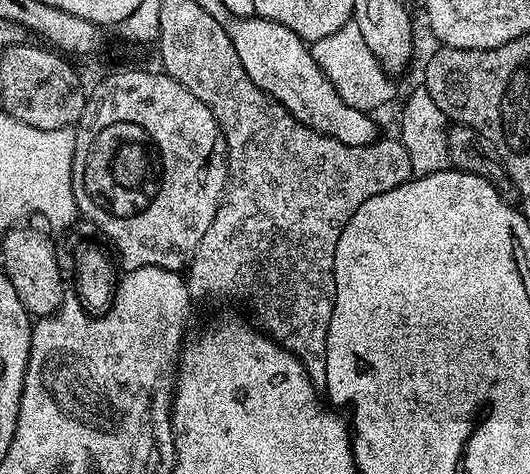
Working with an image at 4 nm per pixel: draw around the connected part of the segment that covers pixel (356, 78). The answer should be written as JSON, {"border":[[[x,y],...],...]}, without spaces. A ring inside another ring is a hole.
{"border":[[[354,22],[341,26],[329,38],[321,38],[310,45],[313,58],[317,66],[329,78],[333,90],[349,106],[368,114],[378,113],[378,108],[383,108],[395,96],[395,84],[392,77],[377,62],[373,50],[365,46],[365,38],[361,38],[361,30]]]}

